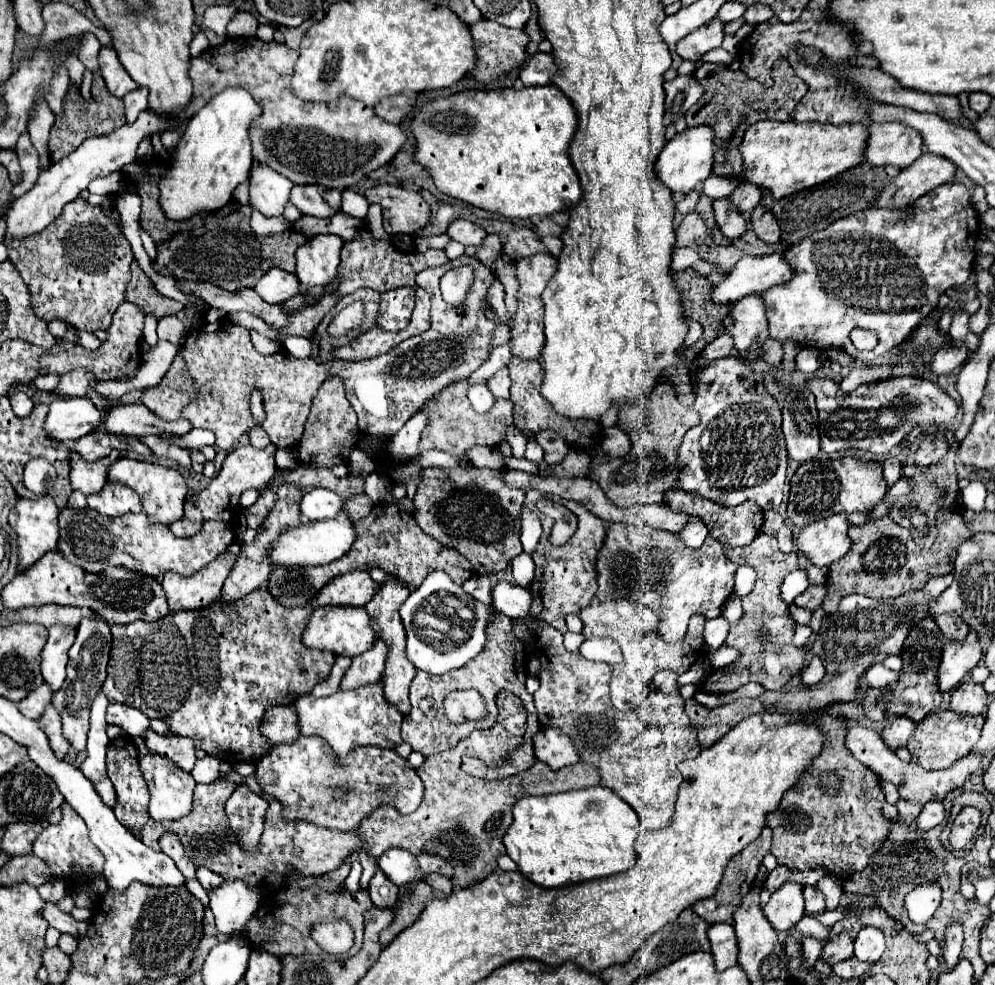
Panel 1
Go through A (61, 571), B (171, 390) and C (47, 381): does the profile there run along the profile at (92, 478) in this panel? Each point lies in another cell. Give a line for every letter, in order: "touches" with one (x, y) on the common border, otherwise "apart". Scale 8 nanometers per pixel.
A: apart
B: apart
C: apart

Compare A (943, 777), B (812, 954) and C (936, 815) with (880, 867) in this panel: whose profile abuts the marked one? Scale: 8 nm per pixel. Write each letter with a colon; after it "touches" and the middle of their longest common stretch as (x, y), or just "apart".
A: touches (903, 825)
B: apart
C: touches (927, 830)

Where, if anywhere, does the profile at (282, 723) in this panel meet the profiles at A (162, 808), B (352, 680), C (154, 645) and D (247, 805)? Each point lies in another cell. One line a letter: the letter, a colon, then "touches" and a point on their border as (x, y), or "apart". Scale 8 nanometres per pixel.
A: apart
B: apart
C: touches (262, 721)
D: apart

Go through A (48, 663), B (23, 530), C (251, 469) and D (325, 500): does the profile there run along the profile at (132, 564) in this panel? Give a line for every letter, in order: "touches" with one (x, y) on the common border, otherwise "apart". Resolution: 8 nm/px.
A: apart
B: touches (58, 528)
C: touches (199, 530)
D: apart

